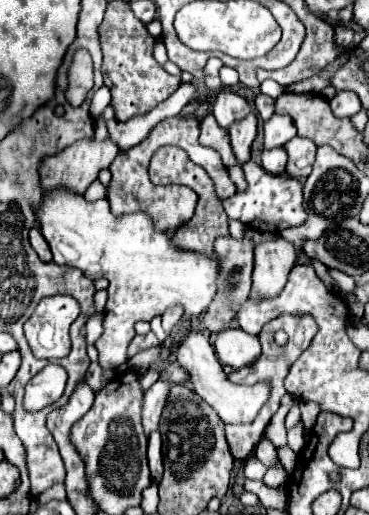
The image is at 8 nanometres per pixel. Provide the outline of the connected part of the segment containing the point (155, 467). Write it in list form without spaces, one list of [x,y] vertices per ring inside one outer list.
[[[154,431],[148,438],[147,459],[150,463],[150,473],[152,479],[158,483],[162,479],[164,472],[162,455],[162,435],[159,431]]]

